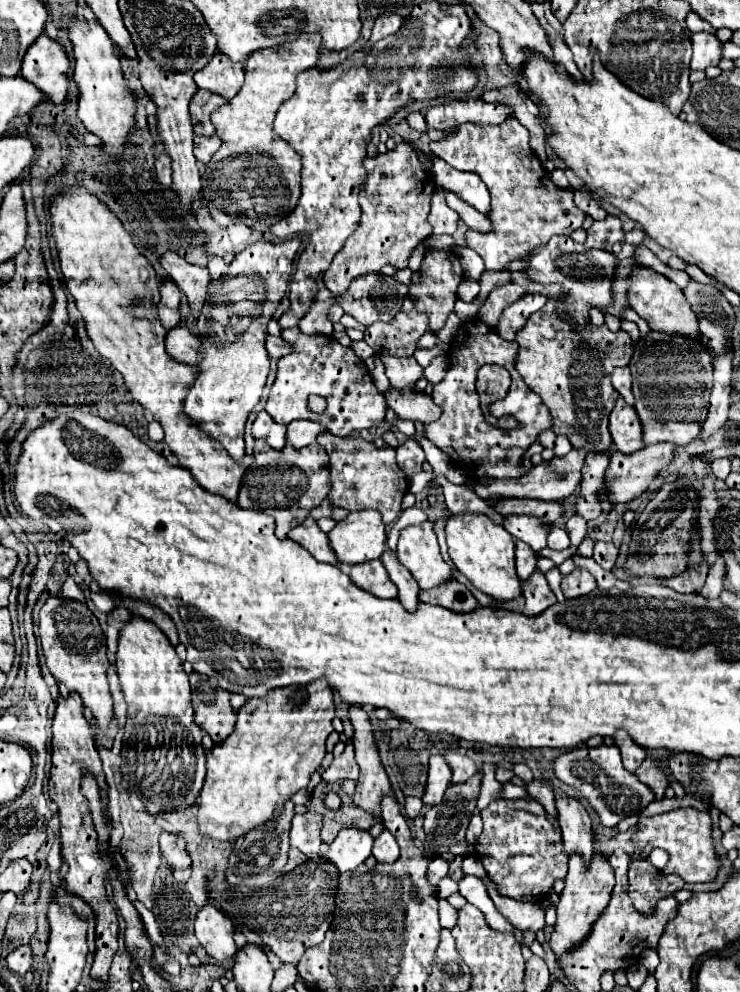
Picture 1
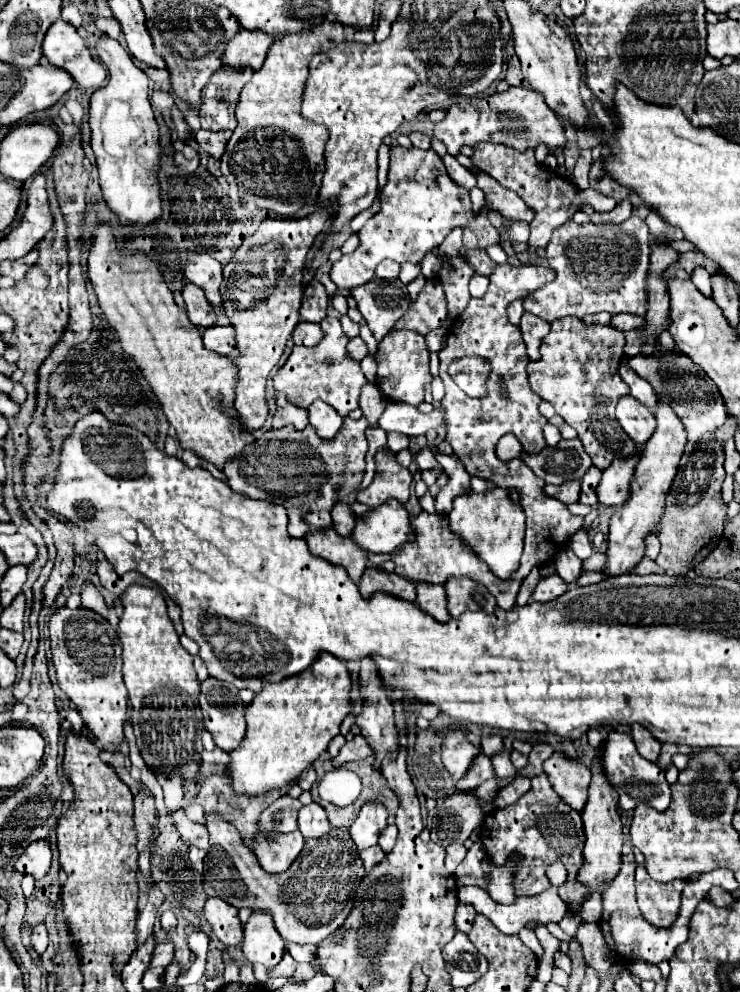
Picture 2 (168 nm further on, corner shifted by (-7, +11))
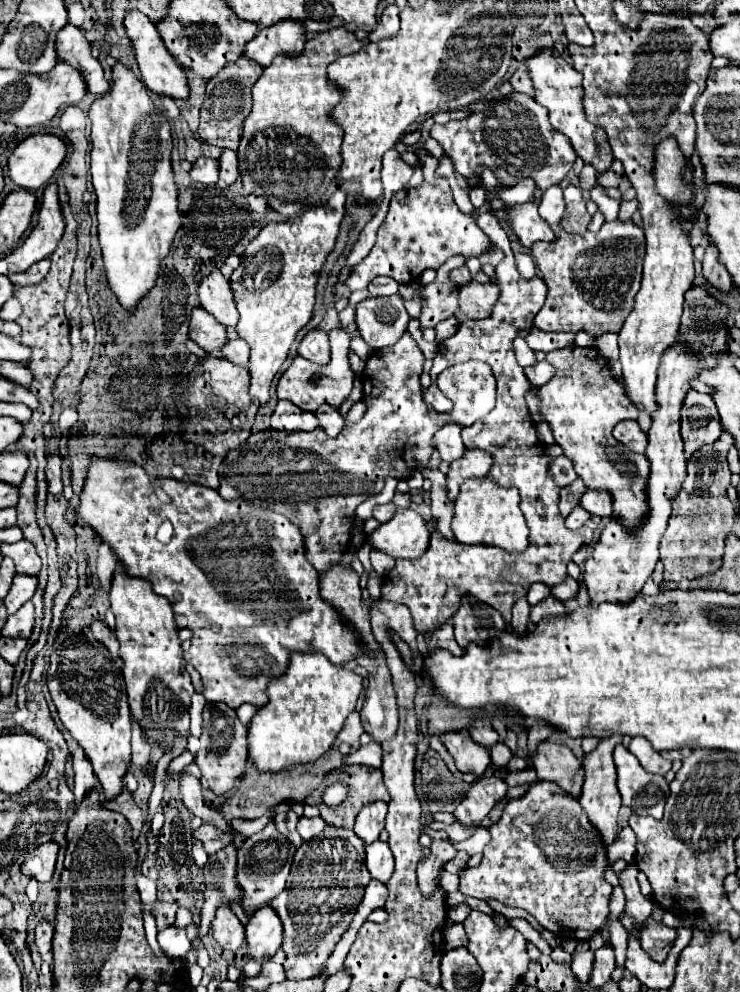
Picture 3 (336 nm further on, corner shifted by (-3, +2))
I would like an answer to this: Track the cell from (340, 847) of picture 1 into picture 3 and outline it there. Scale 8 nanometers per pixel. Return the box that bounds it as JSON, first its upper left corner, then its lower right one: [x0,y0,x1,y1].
[354,801,386,845]

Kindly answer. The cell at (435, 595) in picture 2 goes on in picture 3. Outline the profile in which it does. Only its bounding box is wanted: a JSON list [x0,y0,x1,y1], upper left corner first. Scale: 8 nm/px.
[426,623,462,655]

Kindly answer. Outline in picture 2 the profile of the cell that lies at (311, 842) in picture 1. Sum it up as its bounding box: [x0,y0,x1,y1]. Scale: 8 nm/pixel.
[298,802,330,838]

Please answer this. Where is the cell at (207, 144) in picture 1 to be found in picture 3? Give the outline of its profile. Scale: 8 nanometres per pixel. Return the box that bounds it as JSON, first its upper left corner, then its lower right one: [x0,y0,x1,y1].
[218,149,238,185]

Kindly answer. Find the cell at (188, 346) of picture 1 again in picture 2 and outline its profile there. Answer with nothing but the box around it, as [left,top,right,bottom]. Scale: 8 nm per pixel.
[204,326,236,358]

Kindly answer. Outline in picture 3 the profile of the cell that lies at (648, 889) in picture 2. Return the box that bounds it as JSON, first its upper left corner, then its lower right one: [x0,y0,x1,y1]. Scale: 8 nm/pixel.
[640,907,676,961]

